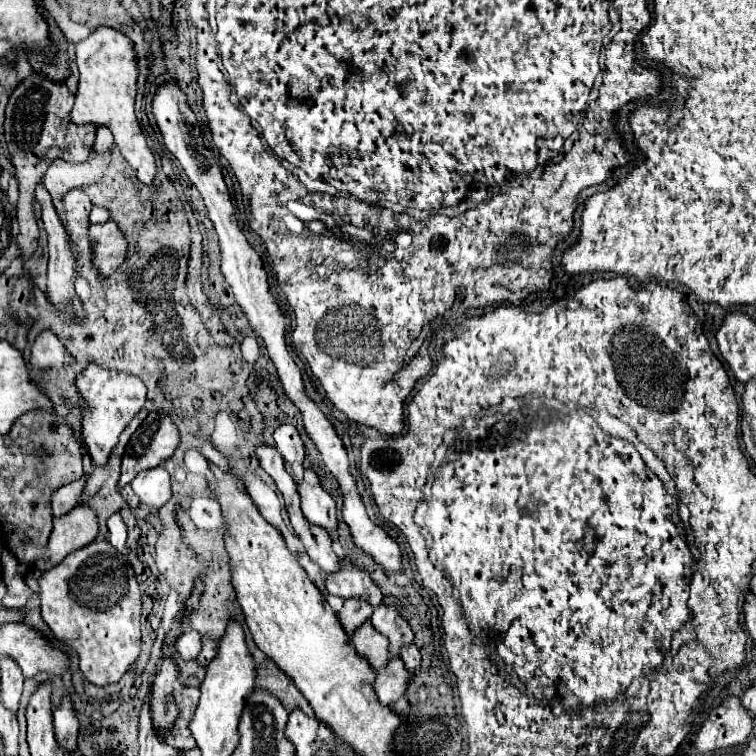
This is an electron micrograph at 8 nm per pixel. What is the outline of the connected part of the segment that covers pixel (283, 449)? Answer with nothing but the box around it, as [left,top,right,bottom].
[273,425,305,463]

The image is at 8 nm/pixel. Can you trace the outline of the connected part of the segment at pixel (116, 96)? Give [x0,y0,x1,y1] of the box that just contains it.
[71,27,155,185]

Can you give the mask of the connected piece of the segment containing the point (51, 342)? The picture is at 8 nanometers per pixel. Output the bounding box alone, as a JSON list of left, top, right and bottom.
[31,331,73,369]

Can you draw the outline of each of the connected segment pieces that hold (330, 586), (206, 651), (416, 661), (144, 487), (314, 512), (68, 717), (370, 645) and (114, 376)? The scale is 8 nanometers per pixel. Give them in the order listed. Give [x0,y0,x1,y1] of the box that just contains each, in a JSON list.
[[325,561,381,607],[197,637,217,665],[401,643,421,673],[131,465,171,509],[297,467,337,531],[53,697,79,753],[353,621,389,671],[75,363,147,467]]

